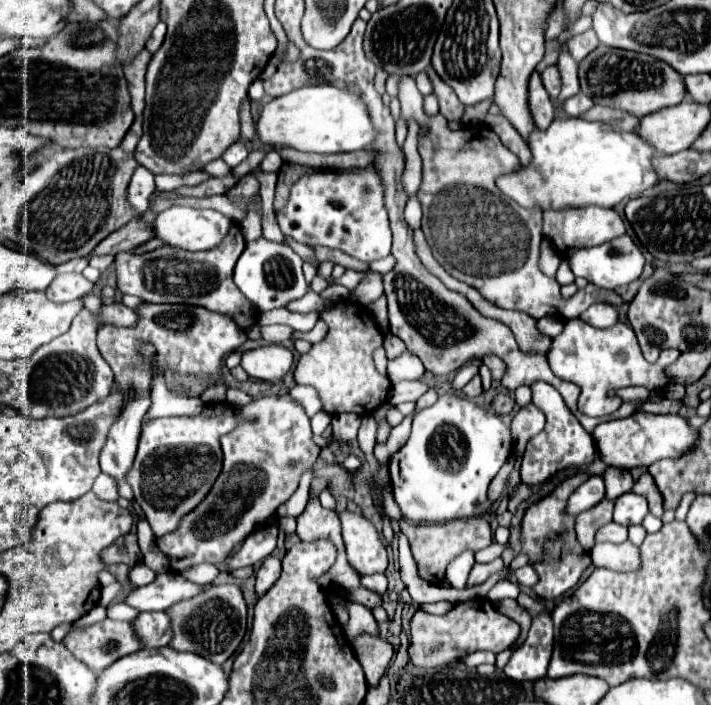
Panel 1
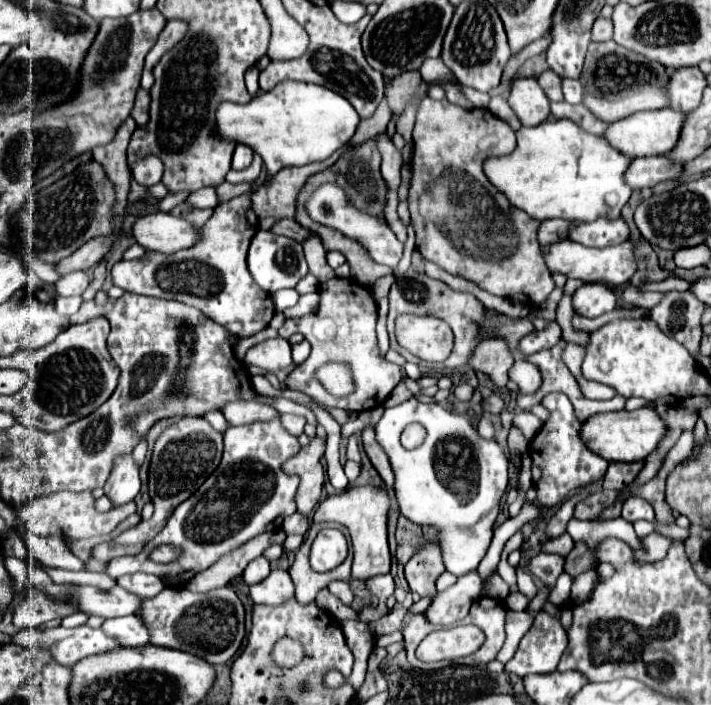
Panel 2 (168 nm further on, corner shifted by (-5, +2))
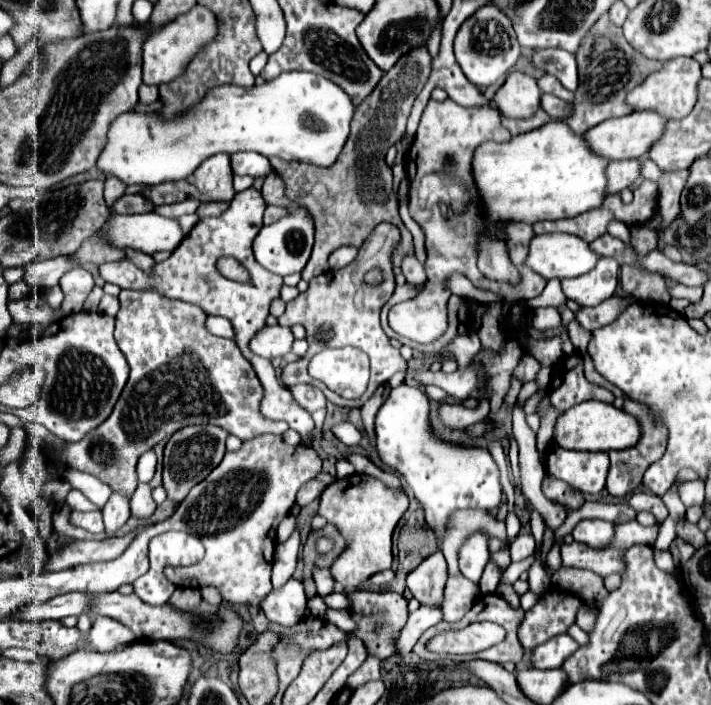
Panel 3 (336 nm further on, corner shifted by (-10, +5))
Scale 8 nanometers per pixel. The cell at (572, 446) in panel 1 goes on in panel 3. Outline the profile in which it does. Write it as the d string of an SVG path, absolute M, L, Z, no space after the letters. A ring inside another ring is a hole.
M552 445L546 453L546 471L558 477L582 493L596 495L606 485L608 475L608 453L586 453L568 451Z

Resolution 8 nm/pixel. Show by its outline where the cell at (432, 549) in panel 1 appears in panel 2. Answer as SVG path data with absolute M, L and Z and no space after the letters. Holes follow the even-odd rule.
M437 540L425 542L405 564L405 578L411 592L419 596L435 596L435 580L445 572L441 546Z

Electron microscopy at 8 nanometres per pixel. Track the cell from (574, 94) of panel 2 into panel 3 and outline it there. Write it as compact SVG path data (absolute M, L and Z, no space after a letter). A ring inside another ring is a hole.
M558 47L536 49L536 51L530 51L530 61L536 69L544 69L544 73L554 75L566 89L576 91L578 69L576 69L576 59L572 53Z

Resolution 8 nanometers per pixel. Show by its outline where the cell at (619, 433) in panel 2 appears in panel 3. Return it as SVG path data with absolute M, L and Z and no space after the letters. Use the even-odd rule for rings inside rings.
M588 401L578 403L572 407L572 411L560 413L560 417L554 423L554 437L552 441L558 447L564 449L578 449L578 451L612 451L612 449L624 449L636 445L640 439L640 425L638 421L624 413L622 409L616 409L614 405L600 403L600 401Z

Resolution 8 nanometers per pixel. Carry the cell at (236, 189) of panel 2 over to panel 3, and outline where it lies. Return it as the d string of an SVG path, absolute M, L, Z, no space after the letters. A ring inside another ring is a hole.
M200 203L200 207L196 209L196 215L198 215L198 219L214 217L214 215L224 213L226 207L228 207L228 203Z

